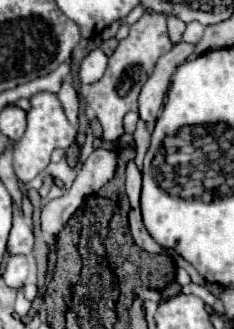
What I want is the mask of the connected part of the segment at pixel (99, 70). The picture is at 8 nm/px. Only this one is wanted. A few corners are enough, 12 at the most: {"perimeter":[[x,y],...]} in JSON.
{"perimeter":[[93,49],[79,67],[81,83],[95,83],[107,69],[107,55]]}

